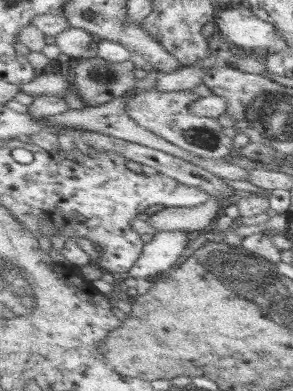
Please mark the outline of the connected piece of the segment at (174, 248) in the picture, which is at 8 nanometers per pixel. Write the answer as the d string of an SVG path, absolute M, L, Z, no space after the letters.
M158 231L143 248L142 257L129 272L135 280L154 280L169 273L187 253L193 236L185 231Z

